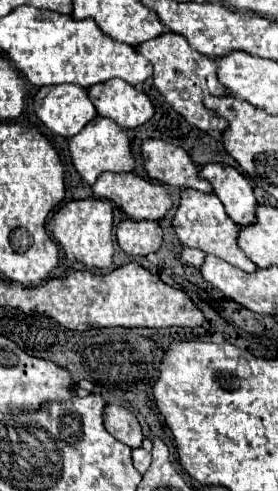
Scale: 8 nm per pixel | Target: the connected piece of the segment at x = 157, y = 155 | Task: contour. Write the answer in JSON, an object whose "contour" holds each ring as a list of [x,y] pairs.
{"contour":[[[145,140],[141,150],[145,156],[145,170],[149,178],[159,180],[161,184],[177,188],[195,188],[199,192],[213,194],[213,188],[207,180],[199,176],[197,164],[183,148],[163,140]]]}

